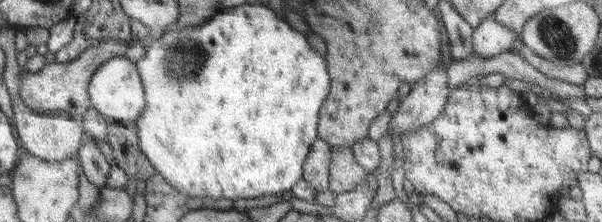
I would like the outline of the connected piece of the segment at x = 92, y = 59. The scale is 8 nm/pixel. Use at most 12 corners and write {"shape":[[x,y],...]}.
{"shape":[[104,38],[70,63],[20,71],[22,101],[83,125],[89,82],[136,38]]}

